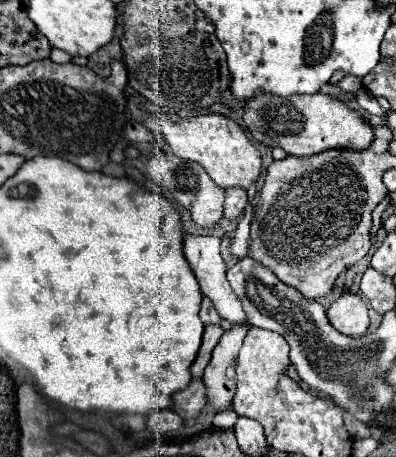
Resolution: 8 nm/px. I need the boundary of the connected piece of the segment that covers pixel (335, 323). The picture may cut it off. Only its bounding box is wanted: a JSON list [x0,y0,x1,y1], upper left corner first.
[327,294,369,336]

